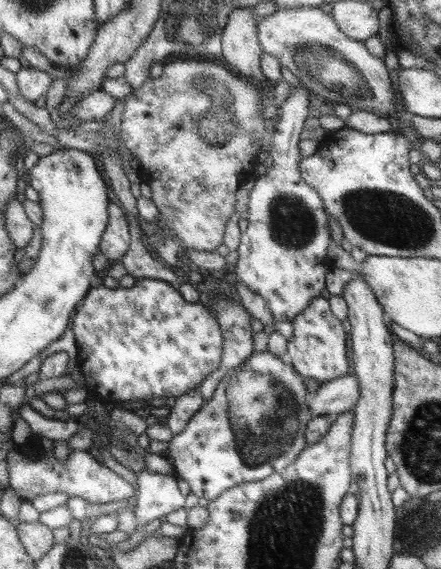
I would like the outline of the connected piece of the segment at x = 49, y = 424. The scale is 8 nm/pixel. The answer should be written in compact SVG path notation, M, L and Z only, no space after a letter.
M21 405L17 410L19 416L29 424L32 429L32 437L36 437L36 439L43 436L52 441L67 441L81 430L77 419L73 417L67 420L49 419L35 411L30 405Z

